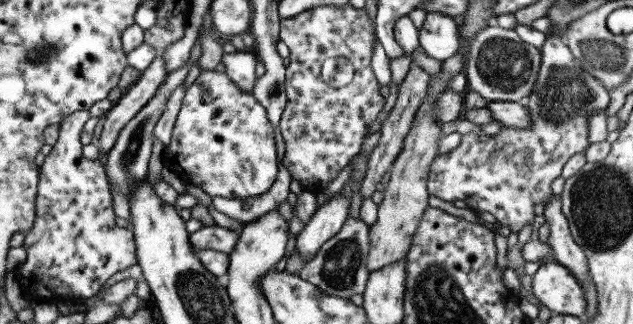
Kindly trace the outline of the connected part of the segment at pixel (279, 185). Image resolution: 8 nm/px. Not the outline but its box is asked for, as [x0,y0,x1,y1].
[211,162,291,223]

